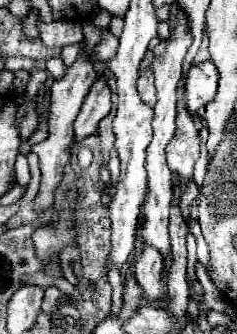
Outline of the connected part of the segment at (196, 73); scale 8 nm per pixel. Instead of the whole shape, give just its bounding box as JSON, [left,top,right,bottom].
[186,60,218,114]

